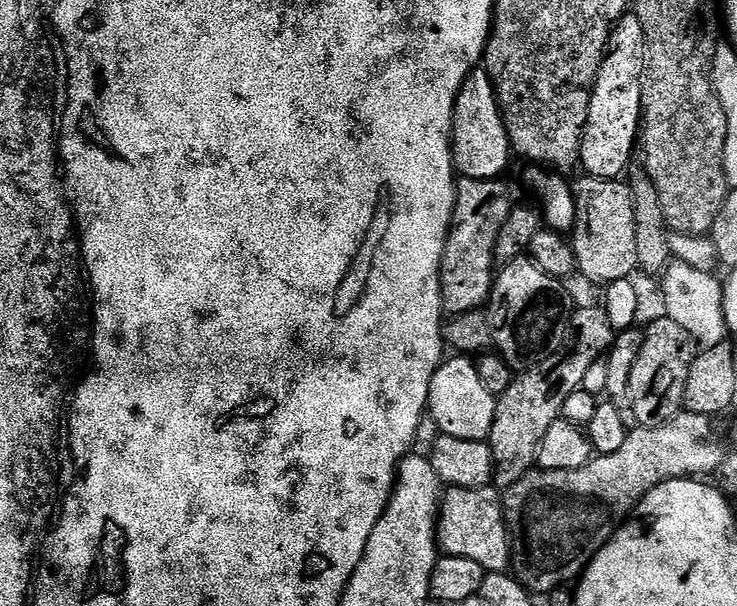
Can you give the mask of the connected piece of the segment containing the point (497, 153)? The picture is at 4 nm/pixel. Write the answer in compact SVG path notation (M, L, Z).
M482 66L472 69L472 73L462 82L454 102L452 115L452 166L463 178L475 180L499 180L508 168L508 159L513 159L512 139L504 125L500 103L496 97L496 87L490 82Z

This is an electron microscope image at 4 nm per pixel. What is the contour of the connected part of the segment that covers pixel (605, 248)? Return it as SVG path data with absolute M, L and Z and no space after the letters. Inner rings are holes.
M587 174L581 177L574 184L576 224L570 230L579 275L599 286L627 280L628 275L638 268L634 202L629 185L623 179L607 180Z

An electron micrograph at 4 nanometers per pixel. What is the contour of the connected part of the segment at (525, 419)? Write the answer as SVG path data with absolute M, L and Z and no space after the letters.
M603 307L580 308L577 312L575 309L568 318L567 340L559 350L532 368L523 369L512 379L510 390L496 401L494 422L486 441L492 447L495 487L503 490L514 486L514 482L537 467L538 450L542 438L546 438L546 430L561 419L560 411L566 406L566 398L583 389L586 370L590 370L590 366L594 366L613 344L614 329Z

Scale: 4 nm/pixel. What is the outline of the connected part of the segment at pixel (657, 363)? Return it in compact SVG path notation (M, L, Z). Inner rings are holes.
M667 315L647 324L643 335L644 341L630 372L626 404L639 427L653 428L670 422L670 418L684 408L686 378L690 378L690 366L696 360L698 346L690 334Z

